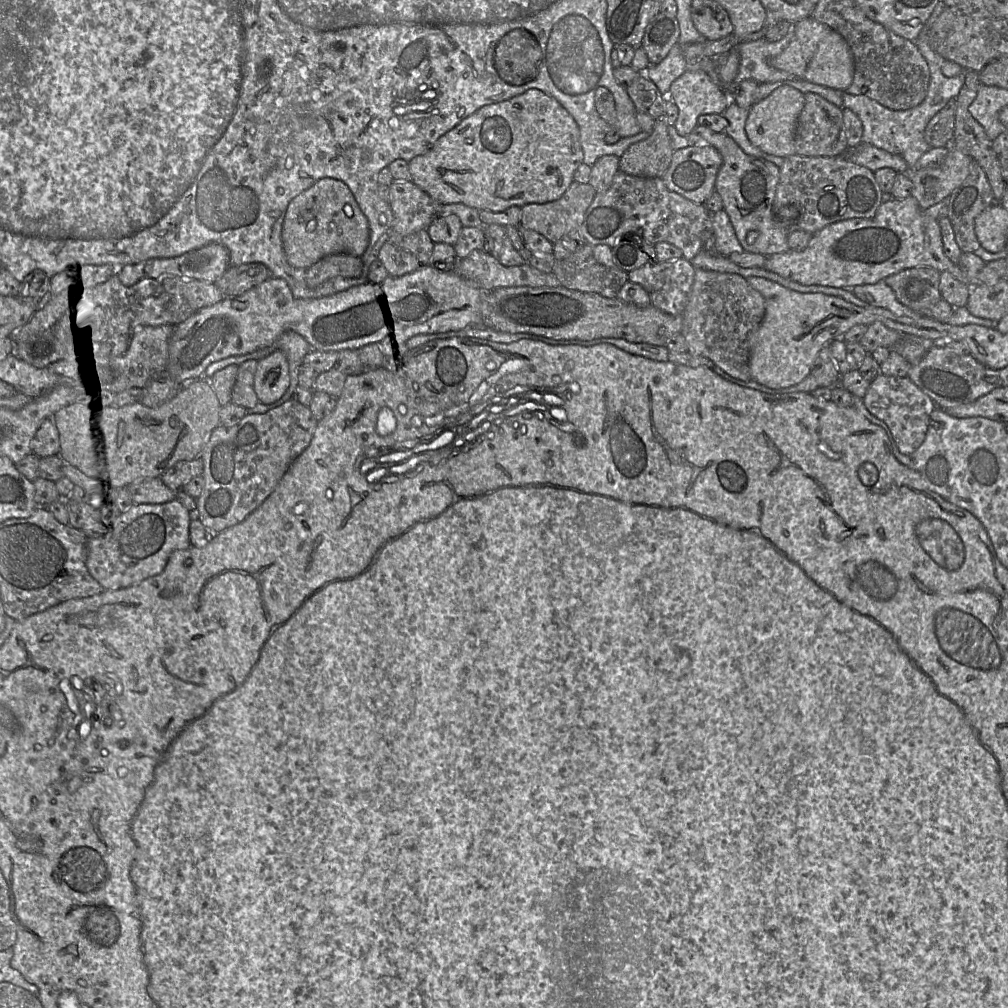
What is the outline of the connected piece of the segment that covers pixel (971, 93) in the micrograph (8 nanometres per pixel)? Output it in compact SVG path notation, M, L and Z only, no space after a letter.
M965 70L964 85L955 99L955 124L953 138L950 146L957 148L962 153L970 156L976 162L986 175L989 182L994 201L1000 202L1003 197L1006 183L1001 175L1001 169L998 161L998 155L993 149L992 140L990 140L981 125L969 113L969 106L976 97L980 85L978 73L973 70Z

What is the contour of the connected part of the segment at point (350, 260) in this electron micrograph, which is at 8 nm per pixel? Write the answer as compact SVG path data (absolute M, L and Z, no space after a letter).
M346 253L326 256L305 269L304 279L315 288L335 277L356 278L361 275L363 262L360 257Z

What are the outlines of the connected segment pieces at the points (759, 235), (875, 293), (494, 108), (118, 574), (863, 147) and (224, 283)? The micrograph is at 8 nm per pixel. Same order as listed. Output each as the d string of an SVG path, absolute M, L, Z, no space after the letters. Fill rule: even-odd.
M697 125L687 138L689 146L704 143L713 146L720 153L722 164L716 177L715 192L721 197L723 210L727 213L744 252L767 257L789 250L788 234L774 220L772 214L780 169L769 161L746 154L724 132L717 133Z
M884 279L875 284L845 288L870 306L888 309L896 316L919 317L921 314L900 303Z
M531 89L509 100L484 106L462 120L454 128L442 135L425 153L408 162L411 181L441 205L460 203L478 211L503 212L510 207L523 207L528 204L545 204L562 197L573 181L576 169L583 163L583 150L579 141L579 128L569 112L553 97Z
M177 500L163 504L135 504L107 525L104 535L87 539L86 567L104 590L118 590L160 574L169 556L191 546L190 514Z
M860 143L854 148L847 149L842 156L872 172L882 168L891 168L897 173L909 175L910 168L901 156L890 154L869 144Z
M260 263L229 266L214 282L224 297L239 296L271 277L270 271Z

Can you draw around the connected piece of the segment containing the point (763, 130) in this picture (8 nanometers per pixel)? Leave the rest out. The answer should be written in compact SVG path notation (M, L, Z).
M782 85L749 109L745 133L750 143L764 153L785 158L796 154L794 134L798 116L804 106L804 94L799 90Z

